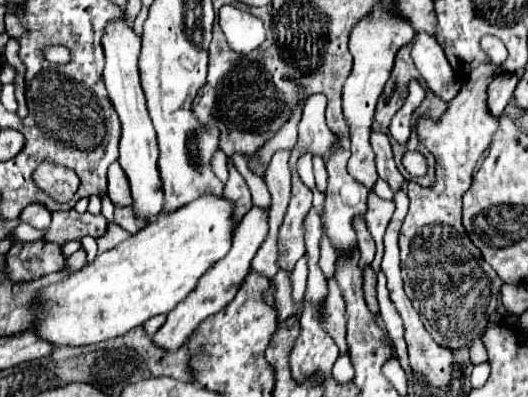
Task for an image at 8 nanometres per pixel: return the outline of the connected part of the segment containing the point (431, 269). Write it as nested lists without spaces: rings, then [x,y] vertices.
[[[482,39],[480,47],[488,55],[488,61],[470,71],[442,119],[418,119],[420,141],[436,157],[436,183],[426,189],[413,180],[407,182],[410,209],[400,231],[404,291],[432,339],[450,349],[470,345],[486,331],[490,315],[496,311],[500,287],[504,285],[498,273],[482,259],[462,225],[462,197],[472,185],[472,175],[500,125],[498,117],[488,109],[488,85],[502,73],[502,65],[508,59],[508,51],[500,39]]]

